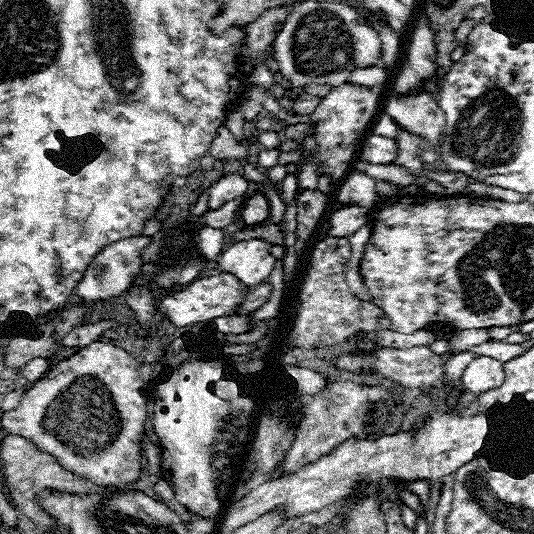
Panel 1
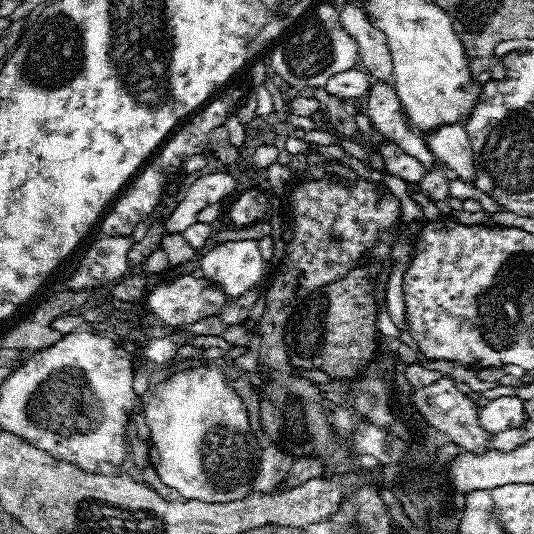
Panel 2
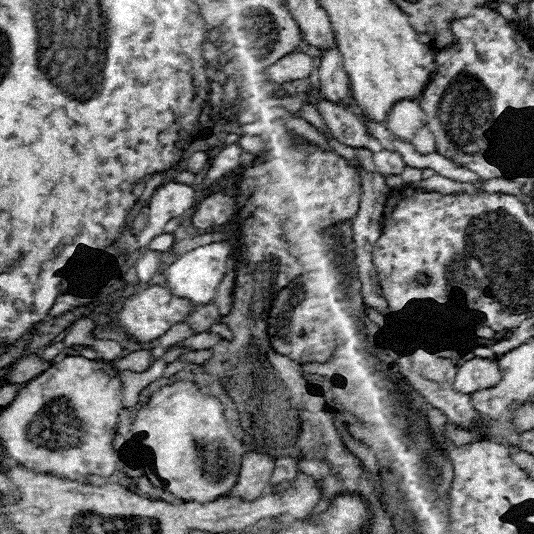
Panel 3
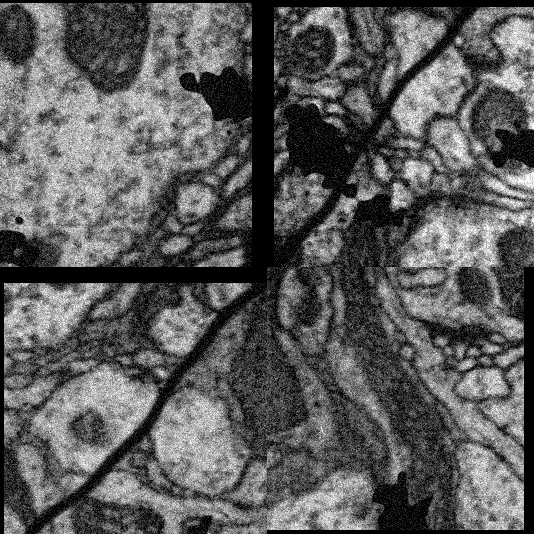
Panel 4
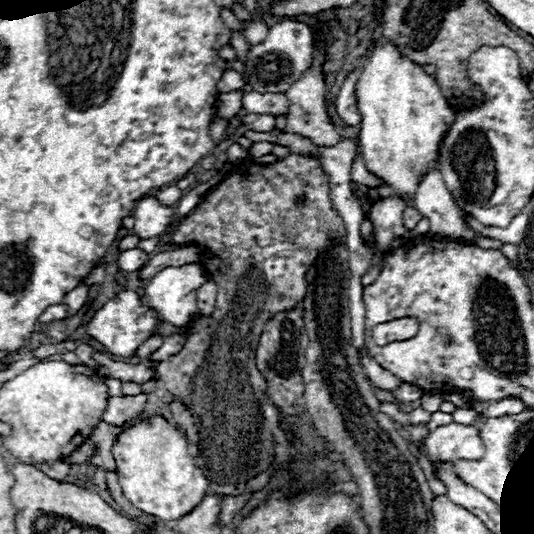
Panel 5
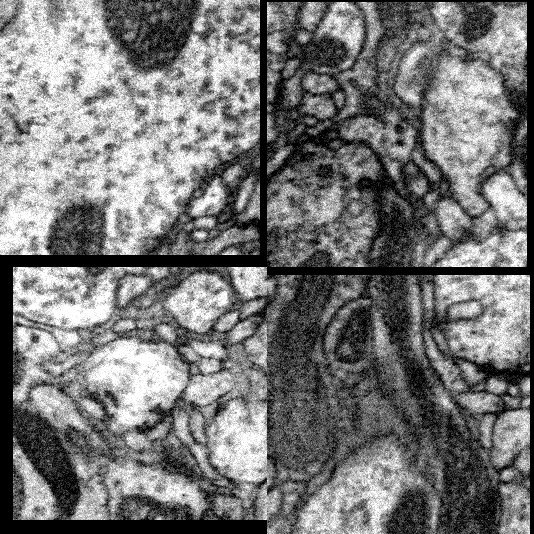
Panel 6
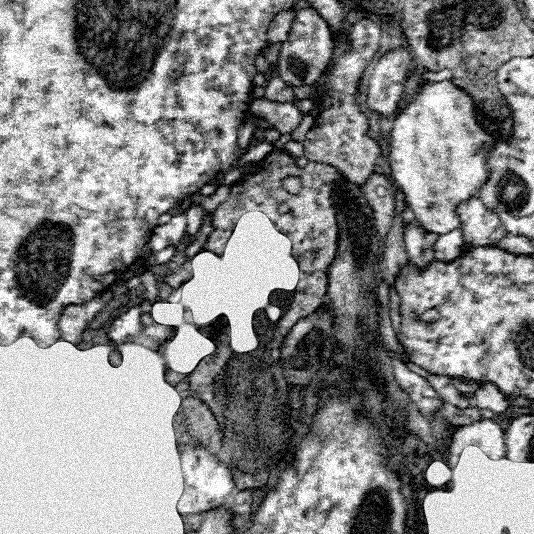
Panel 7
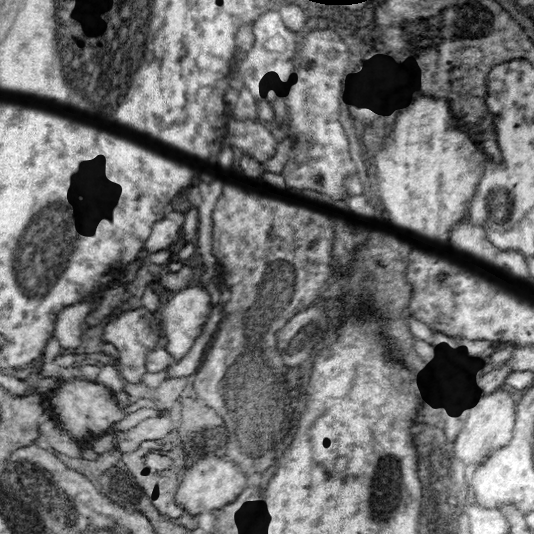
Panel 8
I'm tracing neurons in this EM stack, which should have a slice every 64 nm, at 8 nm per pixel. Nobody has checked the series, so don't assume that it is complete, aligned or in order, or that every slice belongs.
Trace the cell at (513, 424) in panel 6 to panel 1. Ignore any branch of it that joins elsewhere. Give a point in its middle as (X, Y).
(484, 373)

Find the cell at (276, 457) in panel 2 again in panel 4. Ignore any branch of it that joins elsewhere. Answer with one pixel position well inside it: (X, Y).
(256, 487)

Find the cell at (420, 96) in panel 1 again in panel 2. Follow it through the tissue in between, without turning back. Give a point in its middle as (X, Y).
(451, 143)

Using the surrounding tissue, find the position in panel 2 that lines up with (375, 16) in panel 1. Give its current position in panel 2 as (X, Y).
(357, 21)

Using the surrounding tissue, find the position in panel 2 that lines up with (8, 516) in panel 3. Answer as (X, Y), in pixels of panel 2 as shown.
(8, 486)

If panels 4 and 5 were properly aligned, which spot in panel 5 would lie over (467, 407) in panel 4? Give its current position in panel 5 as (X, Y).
(441, 460)

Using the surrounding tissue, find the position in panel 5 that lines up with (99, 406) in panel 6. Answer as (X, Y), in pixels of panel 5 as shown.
(16, 428)

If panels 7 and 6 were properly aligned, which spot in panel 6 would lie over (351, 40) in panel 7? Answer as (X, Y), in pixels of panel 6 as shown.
(384, 25)

